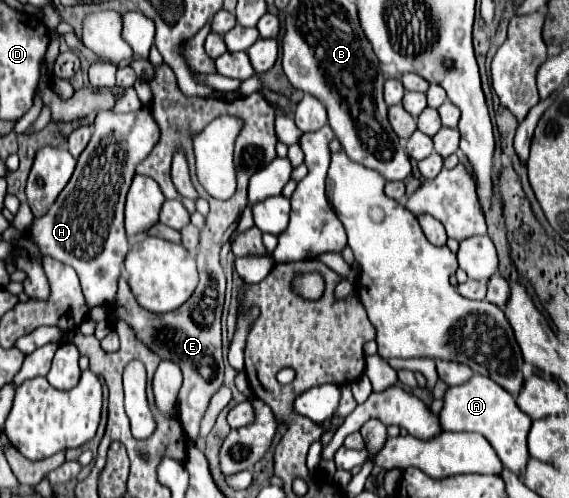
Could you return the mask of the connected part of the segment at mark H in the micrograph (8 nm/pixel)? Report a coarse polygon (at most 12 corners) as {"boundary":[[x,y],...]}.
{"boundary":[[149,107],[98,113],[72,179],[26,233],[116,295],[124,199],[158,127]]}

